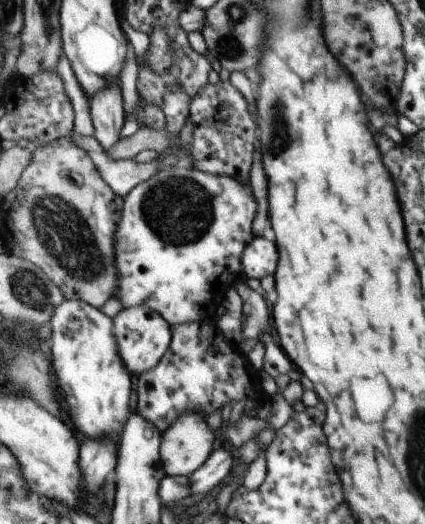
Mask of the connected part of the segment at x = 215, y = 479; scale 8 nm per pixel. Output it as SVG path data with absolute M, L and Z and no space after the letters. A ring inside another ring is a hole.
M226 447L216 449L212 453L212 457L206 461L206 465L192 475L192 491L194 491L194 495L208 493L214 487L218 487L222 483L222 479L228 477L232 467L234 467L232 453Z

